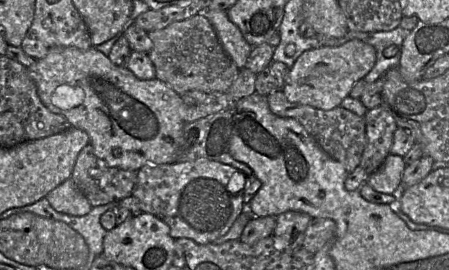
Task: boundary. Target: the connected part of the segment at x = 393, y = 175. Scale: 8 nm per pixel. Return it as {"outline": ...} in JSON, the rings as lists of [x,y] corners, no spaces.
{"outline":[[[390,153],[381,167],[369,176],[367,183],[379,193],[398,194],[405,167],[403,157]]]}

